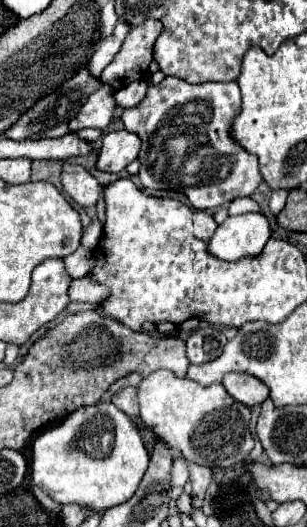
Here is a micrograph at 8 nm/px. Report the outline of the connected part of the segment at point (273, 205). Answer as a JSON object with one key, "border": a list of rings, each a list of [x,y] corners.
{"border":[[[276,191],[276,193],[272,193],[272,197],[270,197],[270,211],[272,211],[272,215],[278,215],[280,211],[282,211],[282,207],[284,207],[284,201],[286,201],[286,191]]]}

